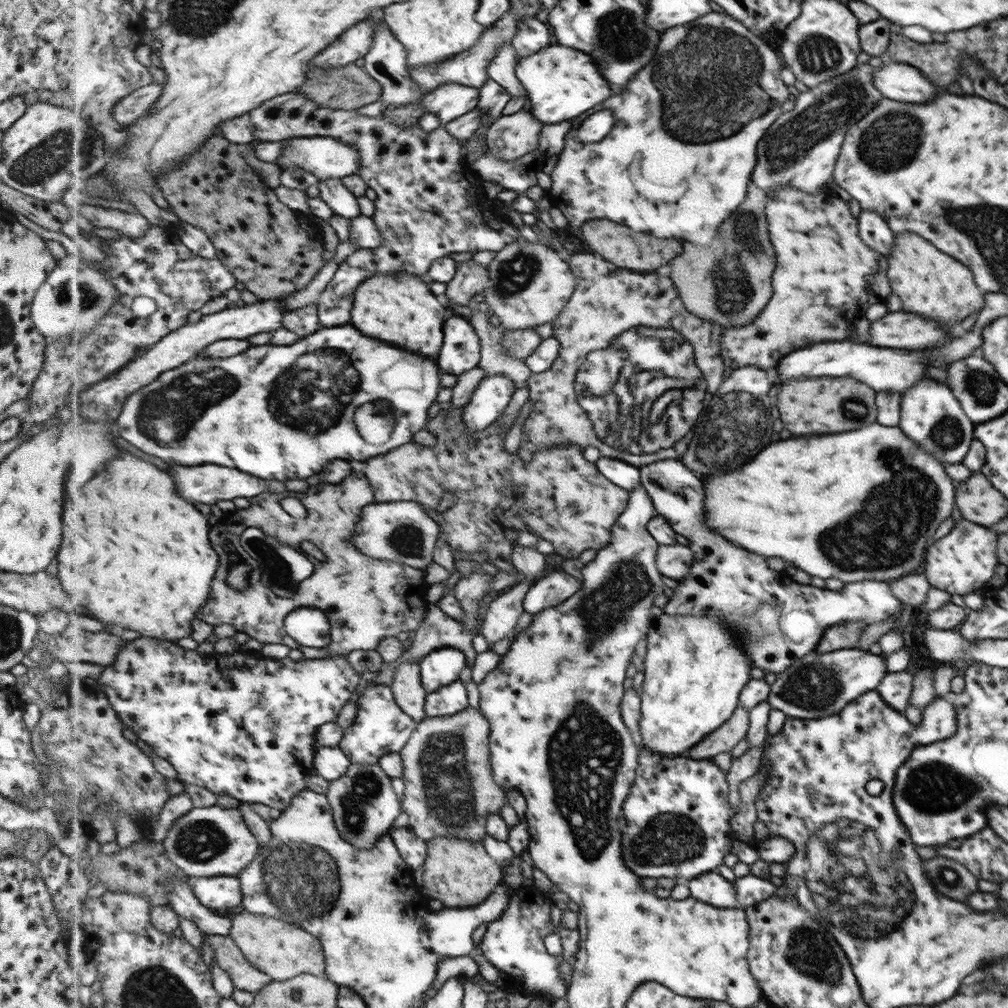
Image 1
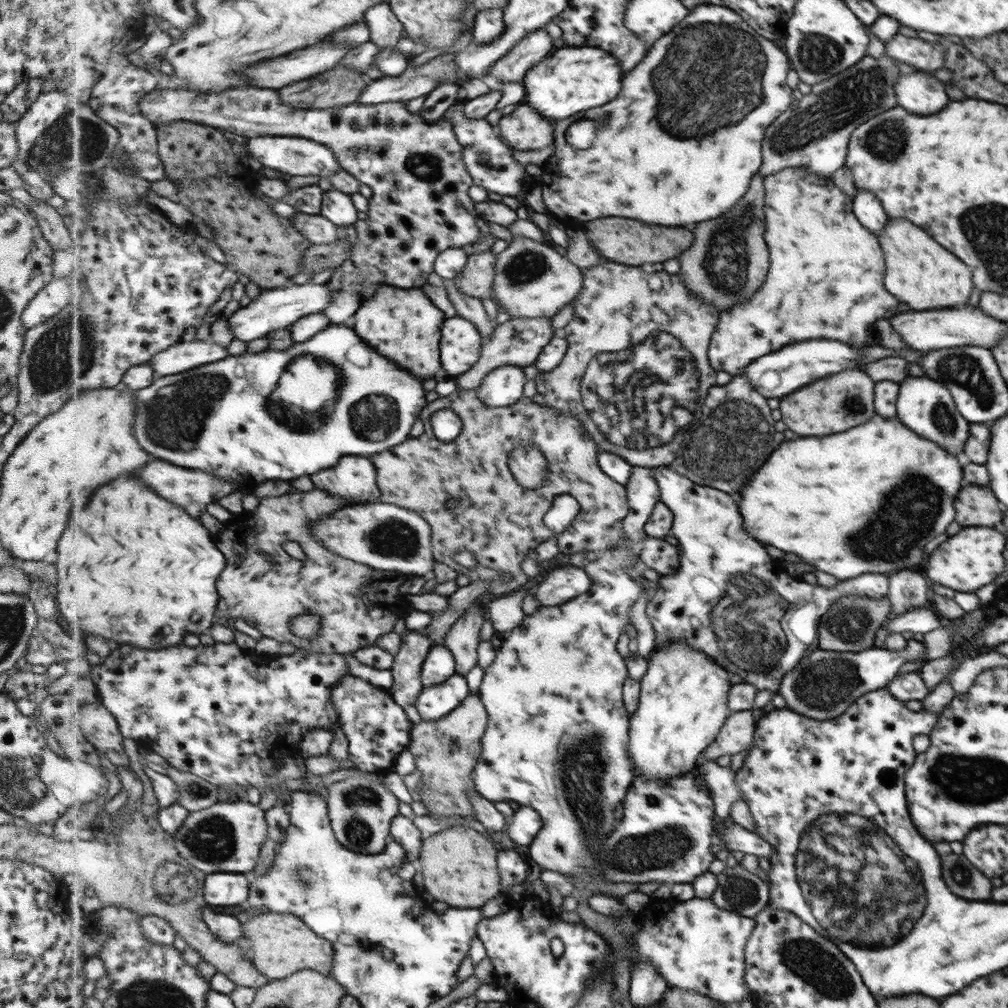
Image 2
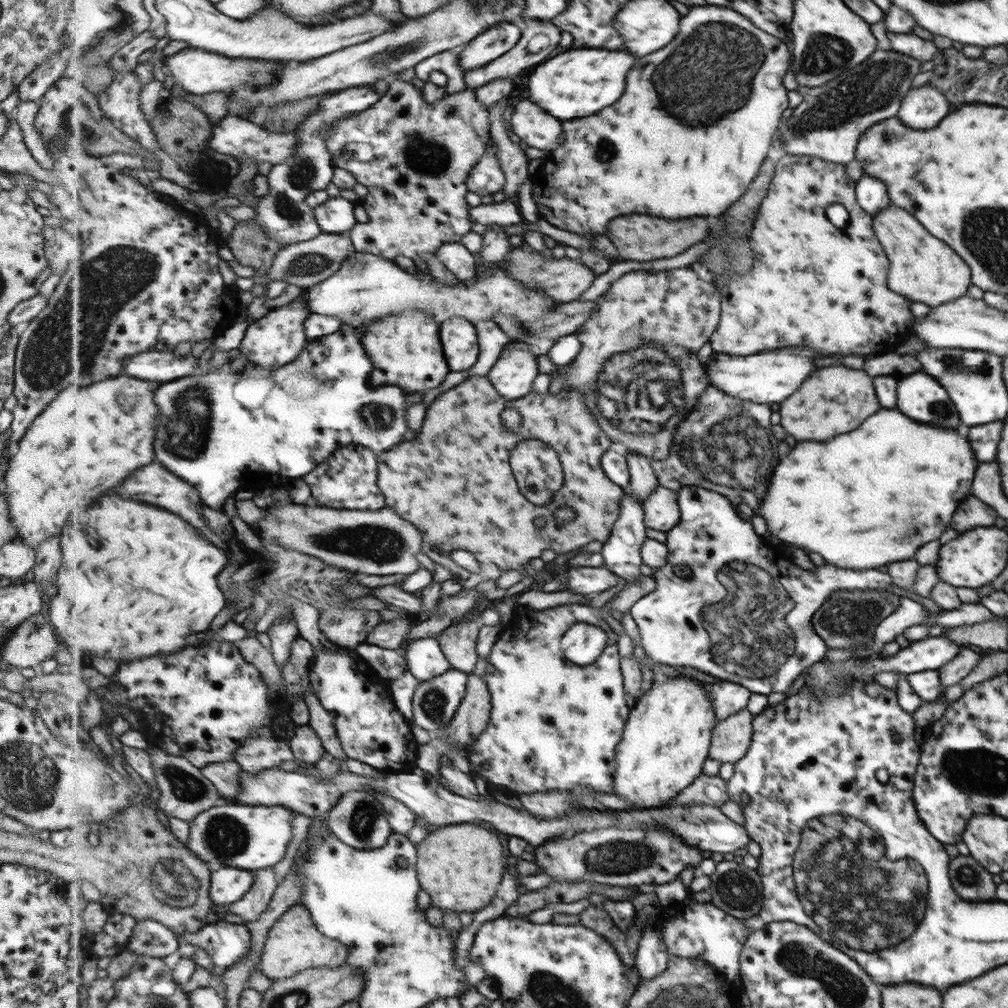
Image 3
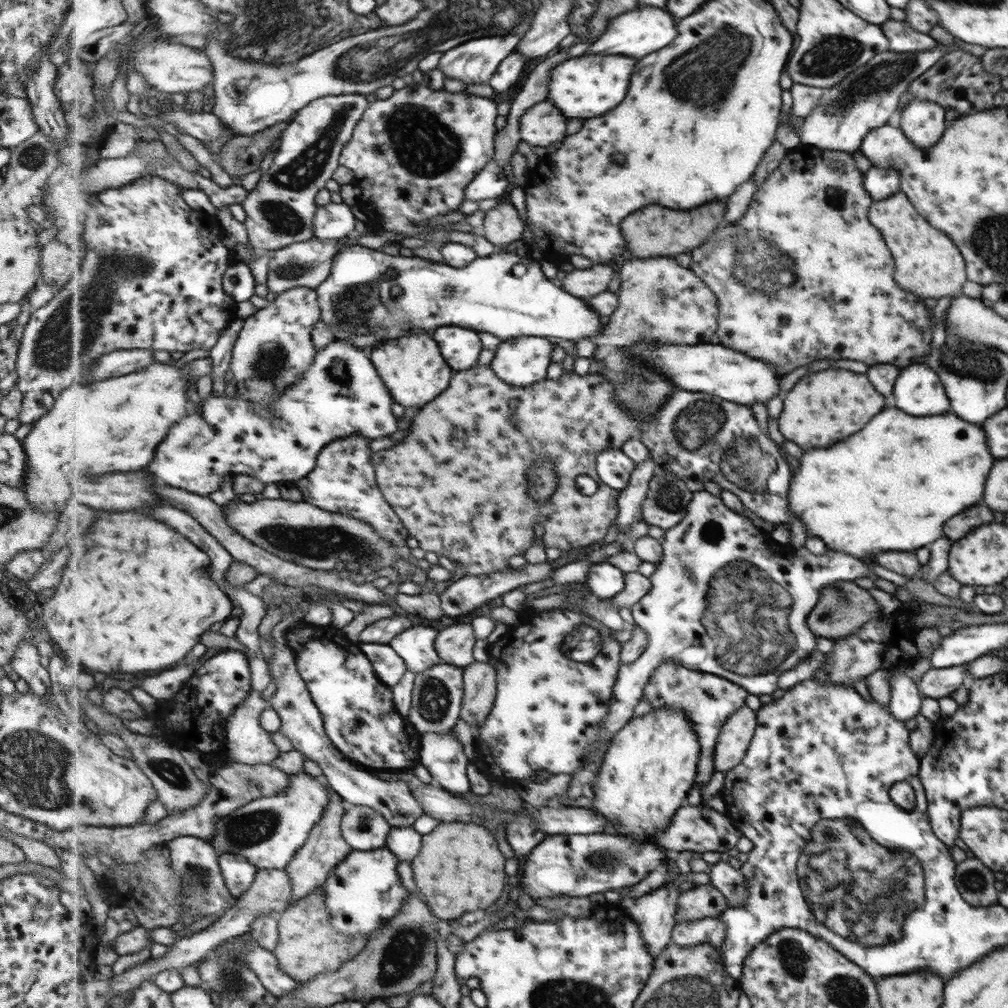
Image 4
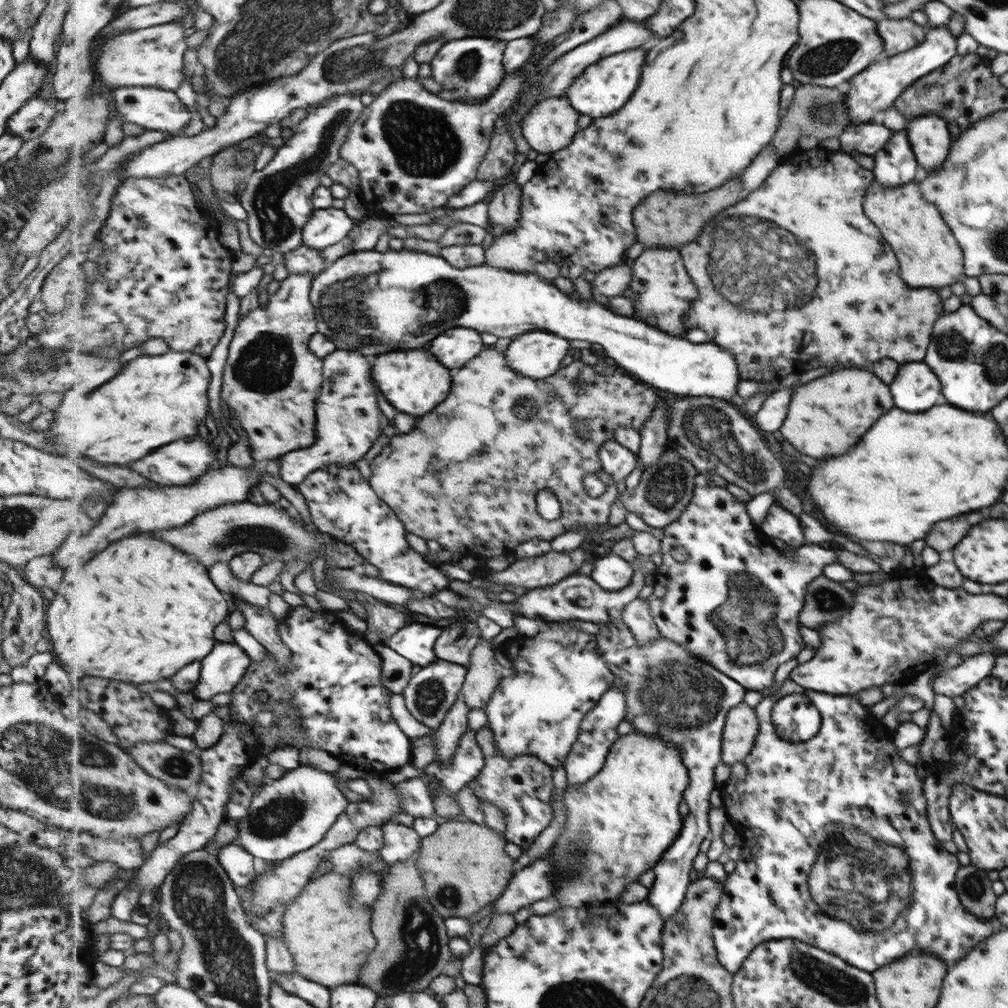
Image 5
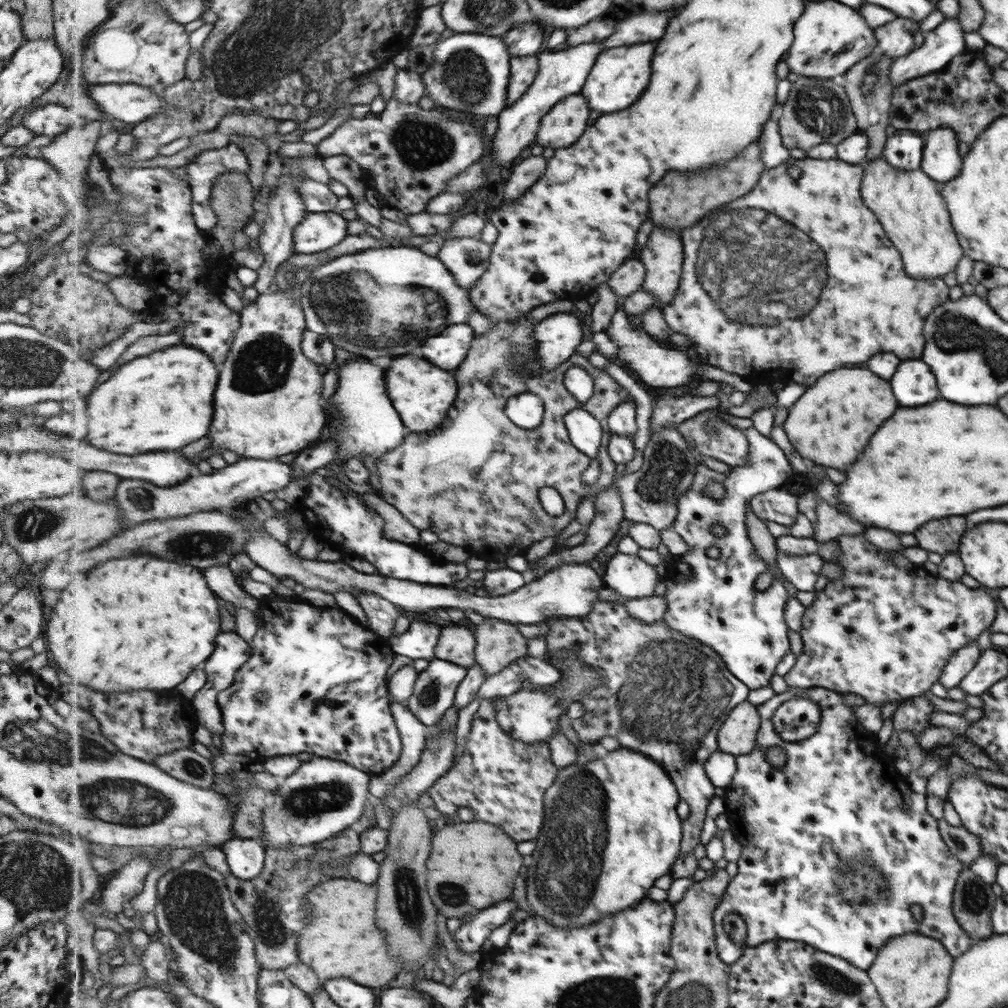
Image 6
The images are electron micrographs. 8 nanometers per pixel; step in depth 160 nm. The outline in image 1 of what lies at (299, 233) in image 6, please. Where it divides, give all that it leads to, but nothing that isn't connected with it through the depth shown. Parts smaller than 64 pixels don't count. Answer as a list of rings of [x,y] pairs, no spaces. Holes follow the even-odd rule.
[[[329,179],[319,182],[320,197],[333,209],[335,215],[343,218],[357,218],[361,215],[357,195],[353,194],[342,179]]]

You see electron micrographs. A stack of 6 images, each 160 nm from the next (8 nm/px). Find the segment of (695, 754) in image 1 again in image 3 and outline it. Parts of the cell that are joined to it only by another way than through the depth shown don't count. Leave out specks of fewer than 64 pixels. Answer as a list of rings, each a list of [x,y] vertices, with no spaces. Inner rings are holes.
[[[745,708],[739,713],[717,723],[712,734],[710,758],[719,763],[735,765],[749,749],[753,715]]]

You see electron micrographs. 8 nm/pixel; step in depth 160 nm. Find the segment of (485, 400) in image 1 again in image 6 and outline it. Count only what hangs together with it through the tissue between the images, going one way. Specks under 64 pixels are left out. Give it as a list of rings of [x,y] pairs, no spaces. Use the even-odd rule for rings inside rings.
[[[567,310],[553,313],[545,317],[536,325],[533,340],[537,344],[535,353],[539,356],[539,362],[543,364],[546,369],[556,369],[561,363],[564,363],[568,358],[576,356],[576,350],[581,342],[585,341],[589,331],[579,320],[575,314],[569,313]]]

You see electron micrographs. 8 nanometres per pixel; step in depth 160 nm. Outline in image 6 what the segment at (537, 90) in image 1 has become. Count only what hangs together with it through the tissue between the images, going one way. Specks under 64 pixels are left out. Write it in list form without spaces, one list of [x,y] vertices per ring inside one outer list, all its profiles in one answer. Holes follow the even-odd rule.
[[[647,42],[647,44],[611,48],[611,50],[603,52],[597,58],[595,70],[591,72],[587,86],[583,88],[583,94],[587,94],[587,102],[591,102],[591,106],[595,106],[595,110],[605,112],[605,114],[619,112],[619,110],[635,104],[643,96],[643,92],[649,88],[651,74],[653,74],[655,48],[657,48],[657,42]]]

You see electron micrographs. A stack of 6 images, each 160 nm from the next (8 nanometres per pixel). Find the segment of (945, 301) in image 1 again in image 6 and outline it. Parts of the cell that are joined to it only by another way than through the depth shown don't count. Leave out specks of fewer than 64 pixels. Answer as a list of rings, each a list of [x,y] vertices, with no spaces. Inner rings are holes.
[[[881,155],[861,165],[862,202],[867,202],[867,208],[879,214],[879,222],[883,222],[887,234],[891,234],[891,243],[899,246],[904,273],[911,274],[915,280],[933,280],[953,272],[963,252],[959,248],[961,244],[957,244],[953,236],[950,214],[943,196],[937,192],[934,179],[921,169],[896,169]]]

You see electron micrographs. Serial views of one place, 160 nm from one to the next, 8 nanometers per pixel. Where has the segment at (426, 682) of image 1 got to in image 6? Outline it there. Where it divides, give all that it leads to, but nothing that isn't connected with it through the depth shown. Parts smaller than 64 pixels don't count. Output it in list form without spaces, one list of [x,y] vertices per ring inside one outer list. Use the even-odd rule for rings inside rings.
[[[413,622],[411,628],[398,636],[390,638],[396,654],[411,659],[425,658],[428,661],[436,657],[436,648],[442,628],[429,622]]]

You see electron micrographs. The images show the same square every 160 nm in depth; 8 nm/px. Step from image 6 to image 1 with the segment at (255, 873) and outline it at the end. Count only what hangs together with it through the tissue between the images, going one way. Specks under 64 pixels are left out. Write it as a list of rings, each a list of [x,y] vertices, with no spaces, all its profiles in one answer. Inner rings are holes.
[[[239,876],[201,877],[195,883],[194,893],[201,904],[214,911],[242,906],[243,891]]]

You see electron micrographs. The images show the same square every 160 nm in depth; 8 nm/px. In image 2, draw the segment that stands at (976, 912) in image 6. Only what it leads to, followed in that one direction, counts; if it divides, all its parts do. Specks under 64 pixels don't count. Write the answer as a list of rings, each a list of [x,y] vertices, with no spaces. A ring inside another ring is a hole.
[[[963,854],[942,856],[943,880],[955,896],[967,900],[985,900],[991,894],[991,883]]]

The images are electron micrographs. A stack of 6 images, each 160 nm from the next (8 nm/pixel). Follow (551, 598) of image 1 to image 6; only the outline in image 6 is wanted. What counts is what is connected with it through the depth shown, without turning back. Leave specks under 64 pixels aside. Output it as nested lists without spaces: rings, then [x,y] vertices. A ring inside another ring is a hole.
[[[617,552],[607,563],[603,580],[608,588],[629,599],[653,596],[663,568],[656,568],[638,554]]]

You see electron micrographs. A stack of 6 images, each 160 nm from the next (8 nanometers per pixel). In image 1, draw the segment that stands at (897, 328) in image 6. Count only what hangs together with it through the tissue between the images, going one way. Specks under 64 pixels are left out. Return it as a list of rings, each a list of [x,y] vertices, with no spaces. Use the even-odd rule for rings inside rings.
[[[777,185],[773,188],[772,191],[769,191],[766,194],[765,201],[765,214],[767,216],[767,230],[769,230],[769,240],[773,244],[773,250],[775,250],[775,256],[777,256],[777,262],[775,262],[775,270],[773,270],[773,276],[771,276],[771,298],[767,302],[767,306],[761,310],[761,314],[755,316],[755,320],[748,322],[747,324],[734,327],[724,327],[723,331],[723,350],[722,357],[725,363],[726,368],[732,368],[732,371],[735,368],[742,368],[742,366],[757,366],[761,369],[771,368],[775,366],[775,362],[791,352],[791,350],[797,350],[805,344],[811,344],[811,342],[823,342],[823,340],[843,340],[851,334],[853,330],[853,320],[857,320],[865,308],[874,305],[875,302],[883,303],[885,298],[887,298],[892,292],[890,289],[890,282],[886,278],[887,272],[887,263],[886,258],[879,254],[877,251],[869,250],[866,244],[861,242],[858,232],[858,222],[855,222],[855,218],[851,216],[849,210],[847,210],[847,204],[842,199],[839,199],[831,189],[828,187],[823,187],[821,190],[816,190],[812,193],[806,193],[802,190],[797,190],[795,187],[787,185]]]

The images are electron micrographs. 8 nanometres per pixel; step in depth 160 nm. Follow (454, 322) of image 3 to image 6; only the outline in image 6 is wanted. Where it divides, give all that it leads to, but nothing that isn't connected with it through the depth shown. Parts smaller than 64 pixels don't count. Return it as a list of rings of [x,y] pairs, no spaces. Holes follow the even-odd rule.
[[[469,323],[448,326],[440,335],[428,338],[421,346],[422,357],[445,370],[455,372],[467,359],[476,337]]]

